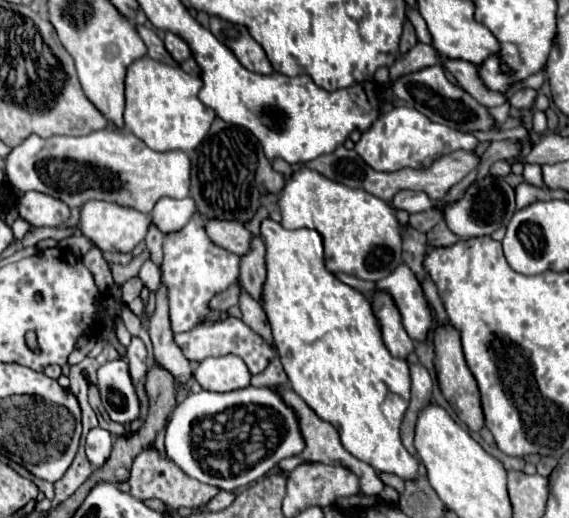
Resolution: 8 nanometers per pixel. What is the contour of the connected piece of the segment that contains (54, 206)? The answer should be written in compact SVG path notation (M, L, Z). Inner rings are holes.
M26 192L20 200L20 216L32 226L62 226L70 218L70 208L48 194Z

